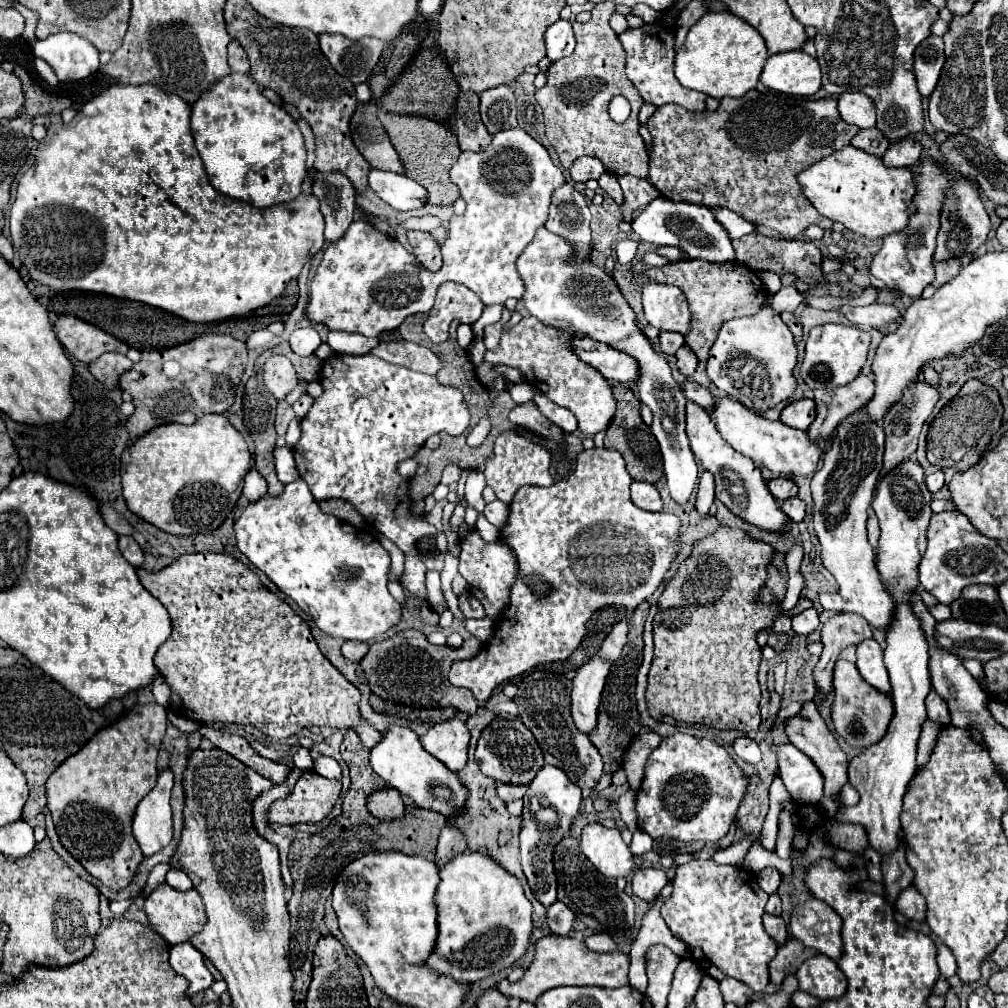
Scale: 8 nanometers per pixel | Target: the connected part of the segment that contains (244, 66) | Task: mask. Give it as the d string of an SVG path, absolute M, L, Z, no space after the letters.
M230 41L230 45L228 45L228 65L236 73L248 73L248 69L250 69L246 51L240 47L238 41Z

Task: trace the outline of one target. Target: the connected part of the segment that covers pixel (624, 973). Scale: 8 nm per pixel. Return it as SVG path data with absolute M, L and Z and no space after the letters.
M550 935L550 937L542 937L536 943L536 957L532 961L532 965L528 967L528 971L524 973L524 977L518 983L510 983L508 979L500 981L498 991L506 997L518 997L522 1001L536 1001L544 991L552 989L552 987L560 987L560 985L596 985L596 987L619 988L629 984L628 971L630 966L630 957L626 953L620 951L612 951L612 953L594 953L590 951L582 941L572 939L572 937L558 937L558 935Z

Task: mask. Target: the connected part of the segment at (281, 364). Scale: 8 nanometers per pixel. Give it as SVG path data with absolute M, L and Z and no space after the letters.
M272 355L266 363L264 363L264 383L266 387L270 389L270 393L282 401L286 397L286 393L290 393L296 383L298 383L298 377L296 377L296 371L294 371L294 365L290 363L288 357L284 355Z

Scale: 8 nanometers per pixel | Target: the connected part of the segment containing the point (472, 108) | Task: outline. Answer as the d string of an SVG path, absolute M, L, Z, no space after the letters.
M474 91L460 93L458 103L456 103L454 127L456 127L456 137L462 151L480 151L492 139L492 135L486 131L480 119L478 105L480 105L478 93Z

